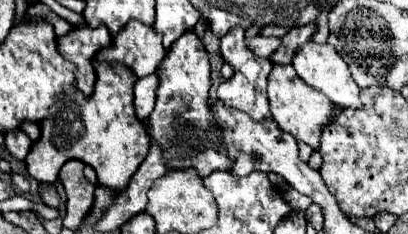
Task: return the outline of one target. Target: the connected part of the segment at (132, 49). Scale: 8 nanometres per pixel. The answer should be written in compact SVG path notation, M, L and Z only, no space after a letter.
M130 22L130 26L126 26L126 30L112 40L110 50L100 50L96 54L98 60L120 62L128 66L138 78L154 72L164 56L166 50L162 50L158 34L154 34L152 26L142 22Z

